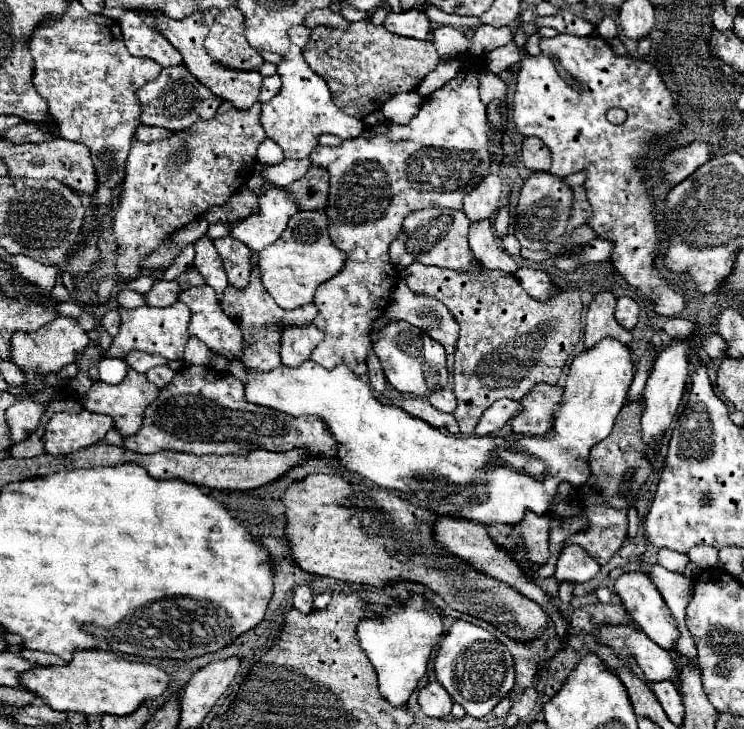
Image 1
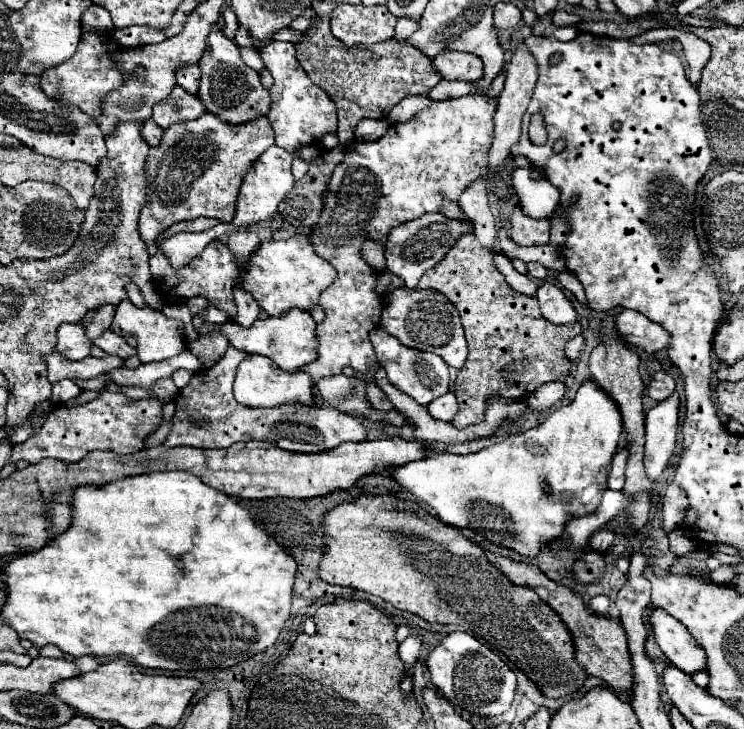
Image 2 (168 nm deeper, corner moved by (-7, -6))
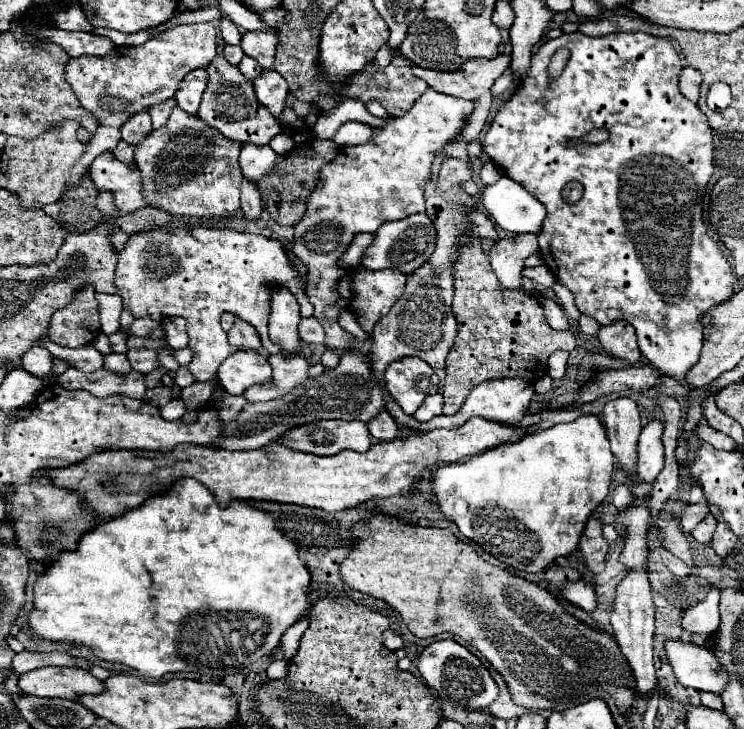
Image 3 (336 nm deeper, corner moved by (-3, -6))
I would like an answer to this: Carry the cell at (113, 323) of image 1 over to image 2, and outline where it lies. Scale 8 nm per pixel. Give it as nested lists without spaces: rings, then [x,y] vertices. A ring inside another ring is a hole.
[[[102,305],[98,307],[96,315],[94,315],[94,321],[86,327],[86,335],[90,339],[96,339],[102,331],[106,331],[110,325],[112,325],[112,317],[114,317],[114,305]]]

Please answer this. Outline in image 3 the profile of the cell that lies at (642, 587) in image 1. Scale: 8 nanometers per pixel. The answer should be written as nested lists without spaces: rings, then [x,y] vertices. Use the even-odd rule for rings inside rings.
[[[668,641],[666,653],[676,679],[684,687],[714,695],[720,695],[724,691],[728,675],[712,651],[692,643]]]

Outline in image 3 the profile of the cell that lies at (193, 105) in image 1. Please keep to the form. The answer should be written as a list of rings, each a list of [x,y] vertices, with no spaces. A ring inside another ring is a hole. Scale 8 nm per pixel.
[[[168,99],[168,101],[158,103],[158,105],[154,105],[154,107],[148,109],[148,113],[152,115],[152,129],[160,129],[168,121],[168,115],[170,115],[170,111],[172,111],[174,105],[176,105],[176,101]]]

